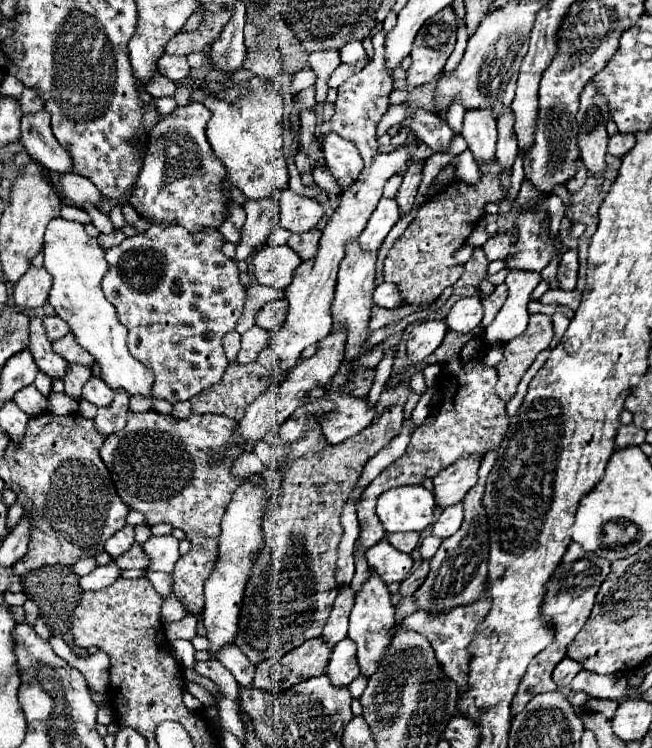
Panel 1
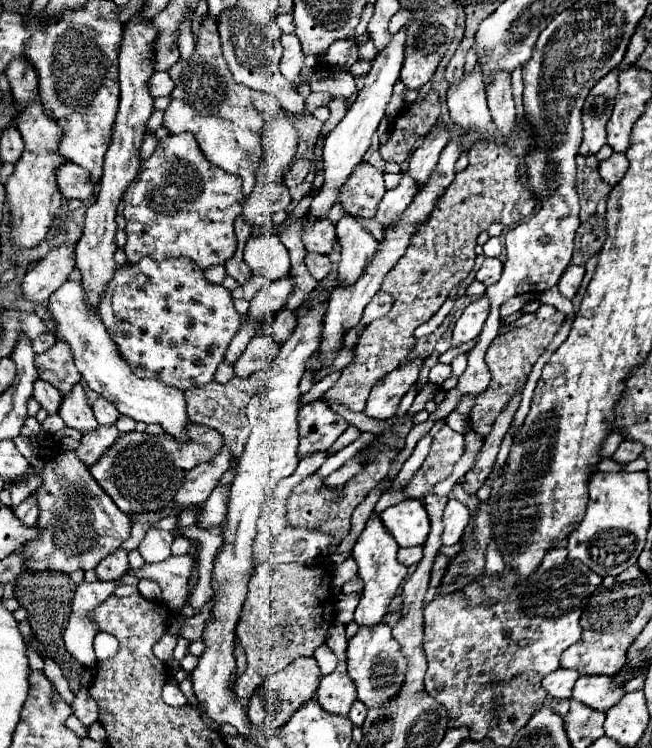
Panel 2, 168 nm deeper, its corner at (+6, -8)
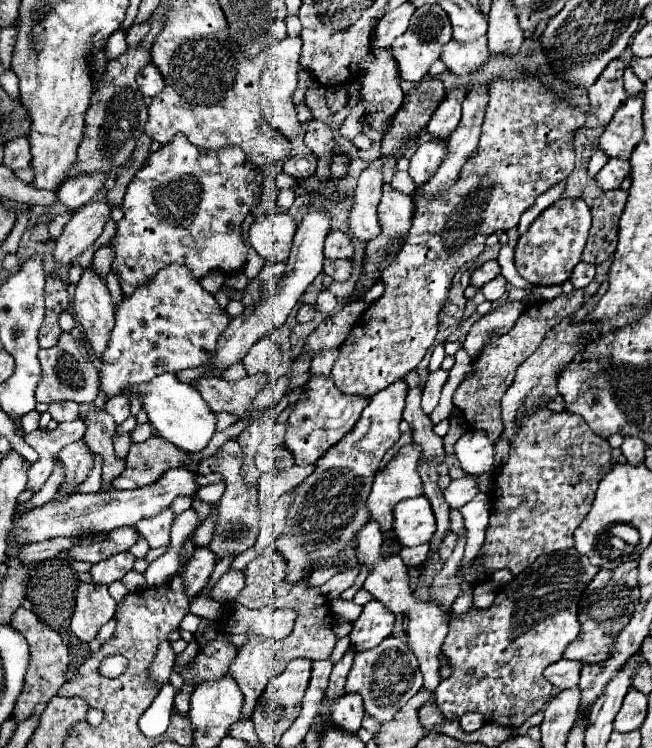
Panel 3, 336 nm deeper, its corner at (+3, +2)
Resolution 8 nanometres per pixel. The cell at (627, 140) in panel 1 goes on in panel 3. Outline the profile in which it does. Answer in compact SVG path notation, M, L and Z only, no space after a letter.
M609 158L607 164L597 172L595 180L603 190L615 190L623 182L625 176L629 176L629 160L623 158Z

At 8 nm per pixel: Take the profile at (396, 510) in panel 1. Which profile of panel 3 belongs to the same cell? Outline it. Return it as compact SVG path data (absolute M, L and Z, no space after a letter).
M425 496L407 498L393 510L393 532L401 546L419 546L429 542L435 532L435 516Z

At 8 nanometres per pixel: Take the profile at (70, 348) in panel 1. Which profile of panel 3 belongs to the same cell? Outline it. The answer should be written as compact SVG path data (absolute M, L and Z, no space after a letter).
M77 328L71 332L63 332L59 342L53 348L39 352L39 362L43 368L43 378L35 392L39 402L59 402L59 400L73 400L77 404L91 404L99 394L99 374L87 358L83 336Z

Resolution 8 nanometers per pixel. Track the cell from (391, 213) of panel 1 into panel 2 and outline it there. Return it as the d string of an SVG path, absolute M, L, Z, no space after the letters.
M404 172L402 174L402 180L400 180L400 186L394 188L394 190L388 190L378 206L378 214L376 214L376 222L380 222L382 226L388 226L392 220L396 220L404 208L412 202L412 198L418 194L418 188L416 186L416 180Z

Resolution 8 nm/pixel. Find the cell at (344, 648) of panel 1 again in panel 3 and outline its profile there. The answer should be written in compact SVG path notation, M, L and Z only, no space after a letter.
M345 692L339 698L333 698L331 704L331 720L339 724L339 728L357 732L361 728L361 718L363 718L363 700L357 692Z

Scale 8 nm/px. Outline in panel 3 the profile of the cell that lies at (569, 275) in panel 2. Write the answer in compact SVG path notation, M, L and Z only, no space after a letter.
M579 262L573 272L571 272L571 278L569 282L575 286L575 288L585 288L595 276L595 264L587 264L587 262Z

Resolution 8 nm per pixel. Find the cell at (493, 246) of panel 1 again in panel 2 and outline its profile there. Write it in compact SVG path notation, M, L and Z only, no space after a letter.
M486 258L482 268L476 272L476 280L482 282L484 286L490 286L500 280L500 274L502 274L502 262L496 258Z

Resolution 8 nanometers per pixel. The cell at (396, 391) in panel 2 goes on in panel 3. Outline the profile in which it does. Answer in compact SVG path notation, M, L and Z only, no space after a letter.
M399 378L371 396L369 404L361 412L359 424L355 424L355 428L339 440L339 444L329 448L319 458L313 474L297 488L297 496L287 514L285 530L273 542L273 548L277 548L289 564L289 582L301 580L305 570L333 558L345 558L349 568L359 564L355 560L355 552L351 552L351 536L355 536L355 532L367 522L367 510L363 508L367 492L371 492L381 458L401 436L399 422L407 392L409 388L405 380Z

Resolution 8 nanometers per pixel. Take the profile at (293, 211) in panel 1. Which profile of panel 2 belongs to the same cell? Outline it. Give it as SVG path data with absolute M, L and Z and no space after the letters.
M304 218L304 228L302 228L302 242L308 252L316 254L330 254L334 250L334 224L324 218L324 220L308 220Z

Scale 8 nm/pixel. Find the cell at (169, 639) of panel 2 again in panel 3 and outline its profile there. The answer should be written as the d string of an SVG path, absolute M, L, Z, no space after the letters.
M165 640L165 642L159 644L155 660L151 664L151 680L159 682L159 684L165 684L169 680L169 674L171 674L173 666L175 666L175 652L171 648L171 642Z

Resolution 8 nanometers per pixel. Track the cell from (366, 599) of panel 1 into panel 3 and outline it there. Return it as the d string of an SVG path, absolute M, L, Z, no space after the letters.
M387 636L379 646L365 652L357 652L345 684L347 692L359 692L363 696L365 710L377 722L391 720L421 688L423 676L419 670L419 660L397 636Z

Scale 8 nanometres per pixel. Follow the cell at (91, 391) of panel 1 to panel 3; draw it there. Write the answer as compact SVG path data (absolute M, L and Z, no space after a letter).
M119 394L119 396L113 396L105 402L105 410L115 418L115 422L123 422L127 420L131 414L129 414L129 398Z

